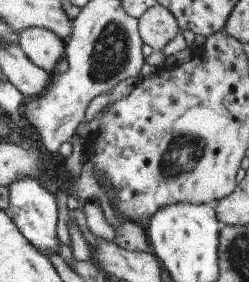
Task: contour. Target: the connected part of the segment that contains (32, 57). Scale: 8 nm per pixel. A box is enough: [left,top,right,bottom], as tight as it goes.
[16,28,64,74]

